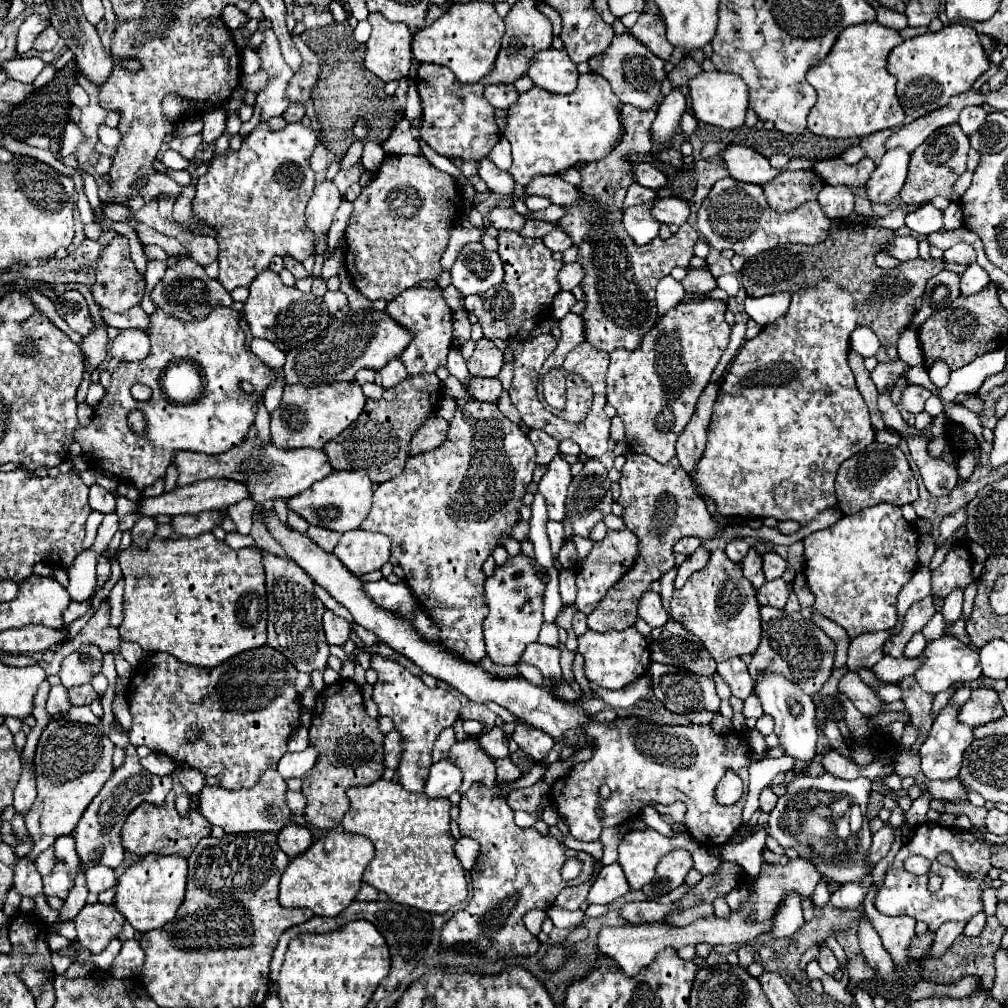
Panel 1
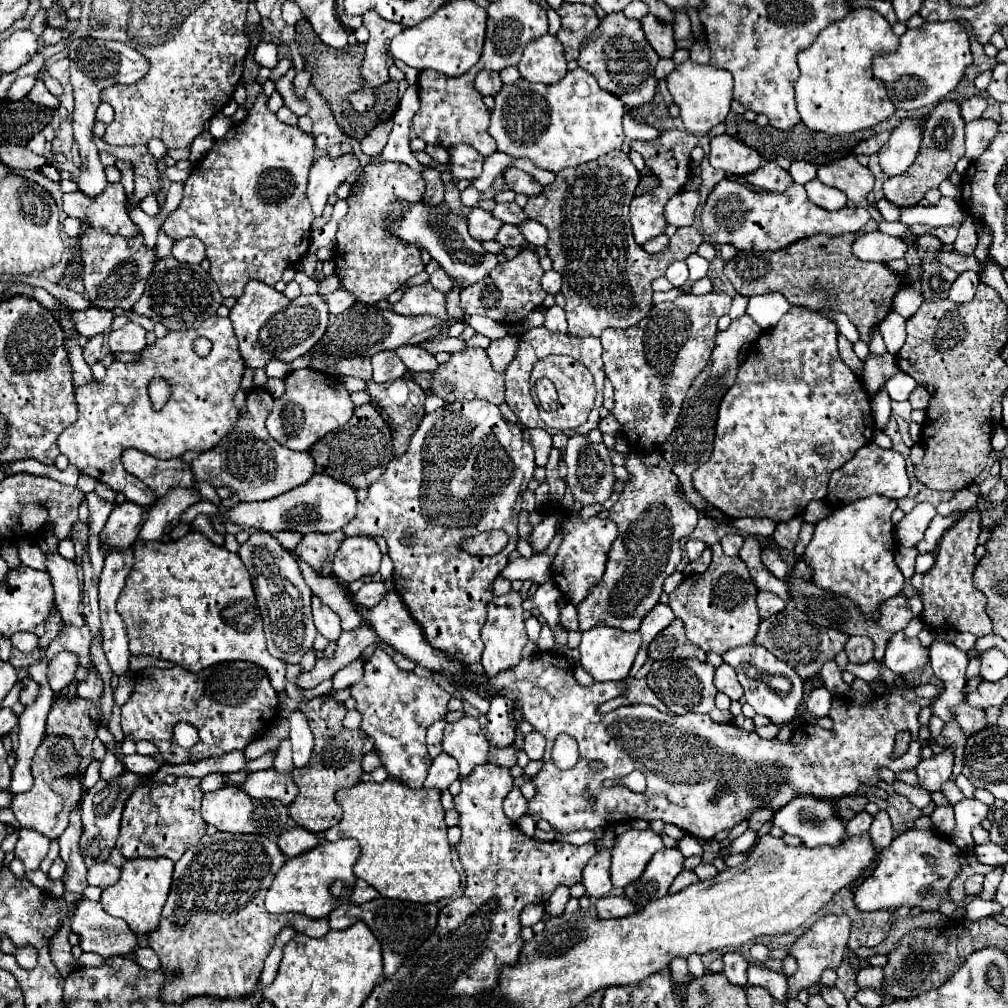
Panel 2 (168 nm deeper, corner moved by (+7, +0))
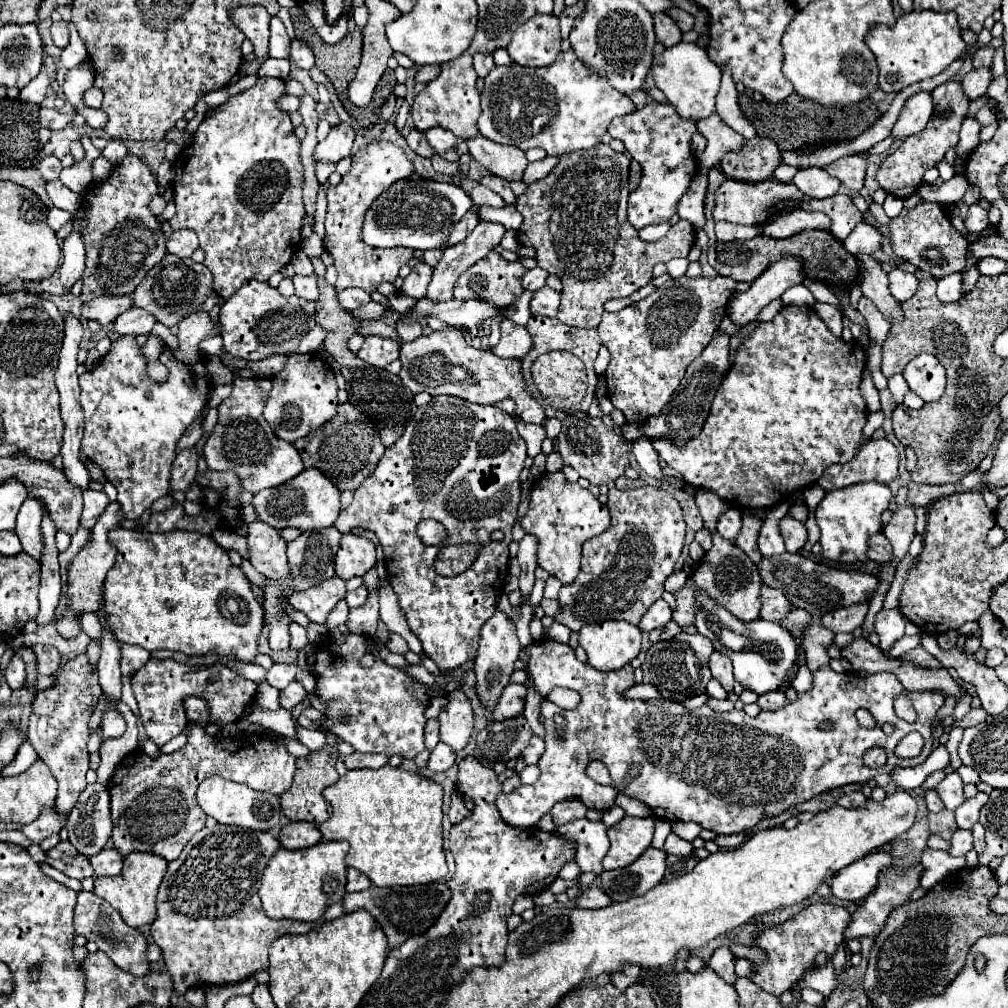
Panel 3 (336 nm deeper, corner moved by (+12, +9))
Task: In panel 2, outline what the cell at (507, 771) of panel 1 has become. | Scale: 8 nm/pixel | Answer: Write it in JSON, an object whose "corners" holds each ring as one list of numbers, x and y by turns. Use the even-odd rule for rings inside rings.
{"corners":[[508,745,508,747,492,747,488,751,488,763,496,765,496,767,514,767,516,765,516,745]]}

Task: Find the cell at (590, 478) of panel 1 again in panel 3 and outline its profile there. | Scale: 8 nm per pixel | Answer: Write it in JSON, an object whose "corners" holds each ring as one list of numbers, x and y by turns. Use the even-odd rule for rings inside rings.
{"corners":[[579,410,567,412,567,418,563,420,563,428,557,436,557,452,563,456,565,464,575,468,581,478,589,480,595,486,615,482,623,474,625,464,629,464,629,446,621,430,609,432,601,418,591,418,587,412,579,412]]}

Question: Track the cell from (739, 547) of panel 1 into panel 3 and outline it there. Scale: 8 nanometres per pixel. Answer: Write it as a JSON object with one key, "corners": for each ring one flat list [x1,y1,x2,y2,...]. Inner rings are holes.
{"corners":[[729,508,727,512,721,514,719,522,717,522,717,532,725,538,725,540,735,540,735,536,741,530,741,512,735,508]]}

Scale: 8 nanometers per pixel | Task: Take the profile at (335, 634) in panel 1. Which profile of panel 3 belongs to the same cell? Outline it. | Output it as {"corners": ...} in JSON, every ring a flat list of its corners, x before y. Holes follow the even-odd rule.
{"corners":[[333,576,327,582,321,582,319,586,311,586,309,590,295,592,291,604,295,606,295,610,303,612,311,622,325,626,329,612,343,596,345,596,345,582]]}

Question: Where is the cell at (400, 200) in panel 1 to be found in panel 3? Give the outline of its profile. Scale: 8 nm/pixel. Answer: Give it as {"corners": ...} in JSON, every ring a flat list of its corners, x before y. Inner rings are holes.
{"corners":[[371,142,353,154,351,170,341,178,339,186,327,192,327,216,325,216,325,250,333,256,333,266,337,268,335,288,361,288,365,292,375,292,381,282,395,282,399,268,413,258,411,248,375,248,363,242,361,228,367,210,373,200,381,196,397,180,407,180,413,174,413,162,407,154,393,142]]}

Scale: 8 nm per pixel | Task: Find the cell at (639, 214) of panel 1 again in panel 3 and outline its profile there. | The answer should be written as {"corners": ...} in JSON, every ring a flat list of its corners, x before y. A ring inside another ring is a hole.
{"corners":[[647,104,635,114,615,118,609,126,609,134,621,140,627,152,643,168,641,182,629,196,627,216,633,228,641,230,651,224,663,224,675,214,675,206,681,194,687,190,695,176,695,156,691,154,691,136,697,132,697,122,691,118,679,118,671,104]]}

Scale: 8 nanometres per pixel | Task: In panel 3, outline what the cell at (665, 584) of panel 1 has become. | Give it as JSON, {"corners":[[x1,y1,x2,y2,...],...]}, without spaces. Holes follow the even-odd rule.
{"corners":[[677,570,677,572,673,572,673,574,665,580,665,590,667,590,667,592,677,592,677,590,685,584,685,580,687,580,687,572,685,572,685,570]]}

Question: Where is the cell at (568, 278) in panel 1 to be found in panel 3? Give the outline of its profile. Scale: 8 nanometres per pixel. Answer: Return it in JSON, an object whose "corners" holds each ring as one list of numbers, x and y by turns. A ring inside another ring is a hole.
{"corners":[[535,266,533,270,529,270,529,274,523,276,523,288,527,288,527,290,539,290,539,288,545,286,547,276,549,276,547,270]]}

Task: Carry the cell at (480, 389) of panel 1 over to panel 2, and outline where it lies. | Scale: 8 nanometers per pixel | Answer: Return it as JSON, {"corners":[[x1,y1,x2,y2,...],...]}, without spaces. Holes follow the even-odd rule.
{"corners":[[466,347,464,351,452,353,446,363,440,363,430,377,430,393,438,395,446,403,464,401,464,399,484,399,494,405,504,403,504,373,492,369,492,363,486,357,486,351,480,347]]}

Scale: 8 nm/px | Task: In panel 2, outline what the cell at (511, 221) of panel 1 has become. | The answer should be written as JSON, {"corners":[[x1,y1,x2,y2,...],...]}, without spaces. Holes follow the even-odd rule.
{"corners":[[472,207,468,213,468,229,472,239,484,243,484,241,492,241,496,237,496,231,500,229,502,221,494,219,488,211,480,209,480,207]]}

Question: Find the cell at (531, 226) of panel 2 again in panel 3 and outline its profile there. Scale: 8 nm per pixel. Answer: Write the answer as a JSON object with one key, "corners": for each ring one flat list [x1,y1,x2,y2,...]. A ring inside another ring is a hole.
{"corners":[[479,206,479,216,481,220,489,220,489,222,499,222,503,224,507,230,519,230,523,224,523,218,517,210,513,210,513,206,505,206,505,208,489,208,489,206]]}

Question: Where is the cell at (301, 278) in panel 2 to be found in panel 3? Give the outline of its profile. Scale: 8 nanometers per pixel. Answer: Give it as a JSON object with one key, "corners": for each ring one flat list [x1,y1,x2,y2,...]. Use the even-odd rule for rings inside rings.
{"corners":[[309,274,309,276,293,276,293,284,295,284,295,294,305,298,305,300,315,300,319,296,319,286,317,286,317,274]]}

